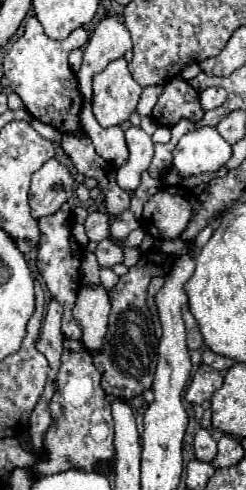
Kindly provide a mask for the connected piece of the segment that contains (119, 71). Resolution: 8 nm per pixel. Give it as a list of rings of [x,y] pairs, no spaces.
[[[125,58],[113,60],[103,72],[93,76],[93,102],[91,104],[93,104],[93,114],[95,114],[97,122],[103,128],[109,128],[109,126],[115,126],[115,124],[121,124],[121,122],[129,120],[129,114],[133,112],[133,108],[139,102],[141,90],[143,88],[131,78]]]

